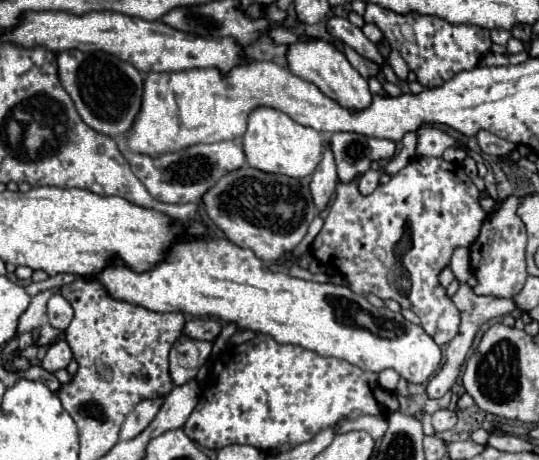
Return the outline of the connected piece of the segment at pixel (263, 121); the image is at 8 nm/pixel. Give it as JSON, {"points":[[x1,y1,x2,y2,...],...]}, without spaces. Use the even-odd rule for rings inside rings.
{"points":[[258,107,250,113,248,129,244,133,244,153,250,167,264,173,280,173,294,179,302,179,316,169,322,159,322,149,324,135,310,127,298,125,286,113,270,107]]}

